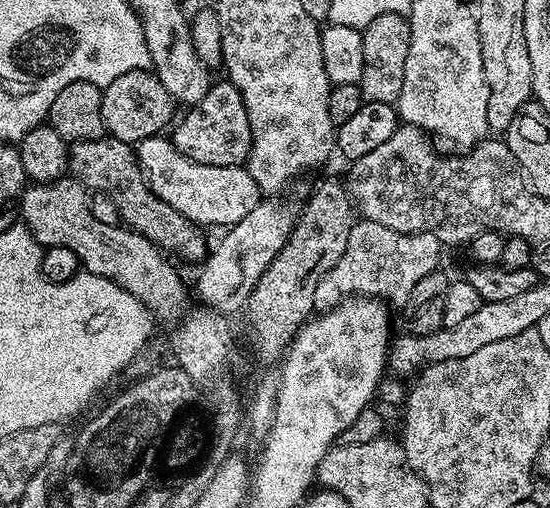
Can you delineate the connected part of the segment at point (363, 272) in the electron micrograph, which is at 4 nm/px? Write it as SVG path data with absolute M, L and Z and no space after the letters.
M354 221L343 256L339 256L335 268L331 268L323 280L319 280L319 288L315 288L315 307L324 312L350 296L372 296L394 307L404 307L411 288L440 267L437 265L441 262L441 250L443 243L433 234L404 234L383 228L383 224Z

